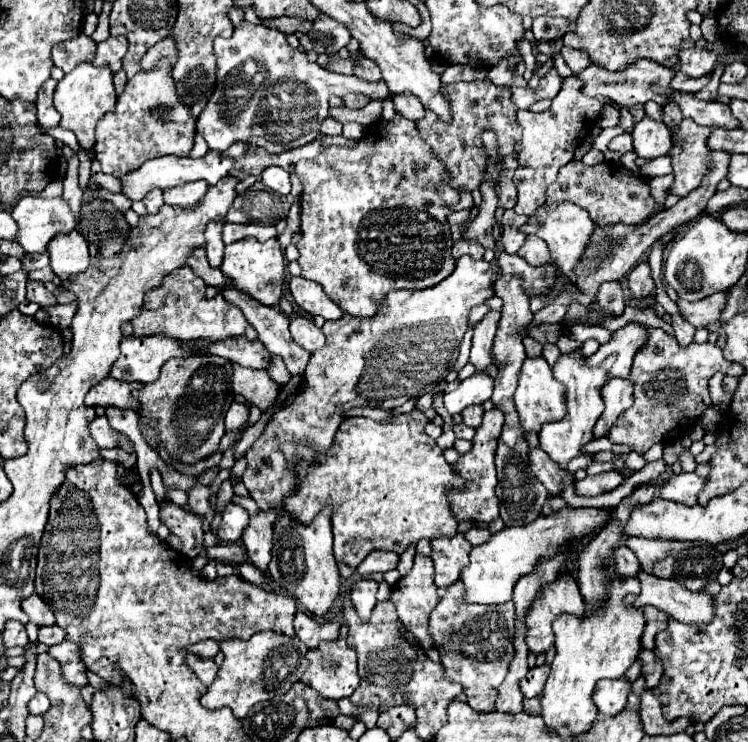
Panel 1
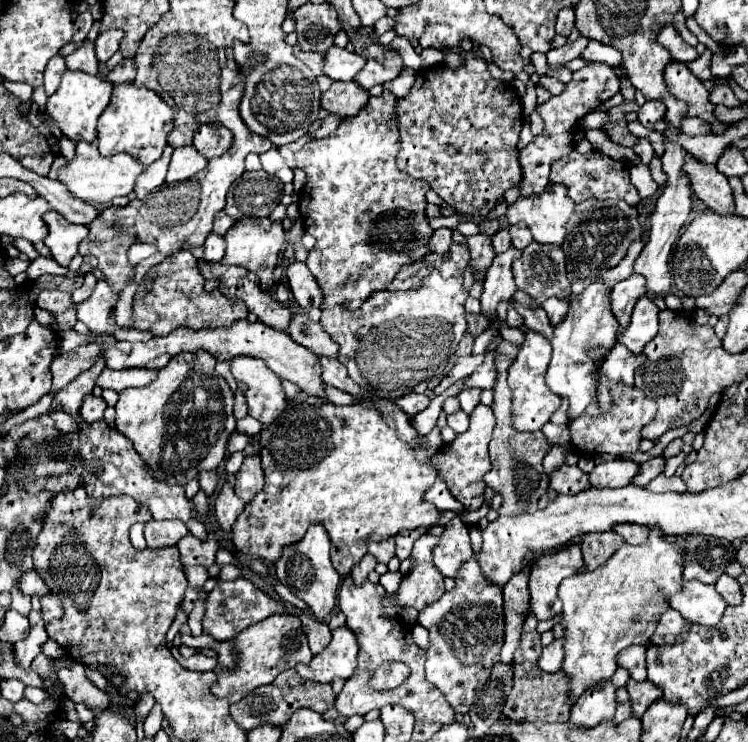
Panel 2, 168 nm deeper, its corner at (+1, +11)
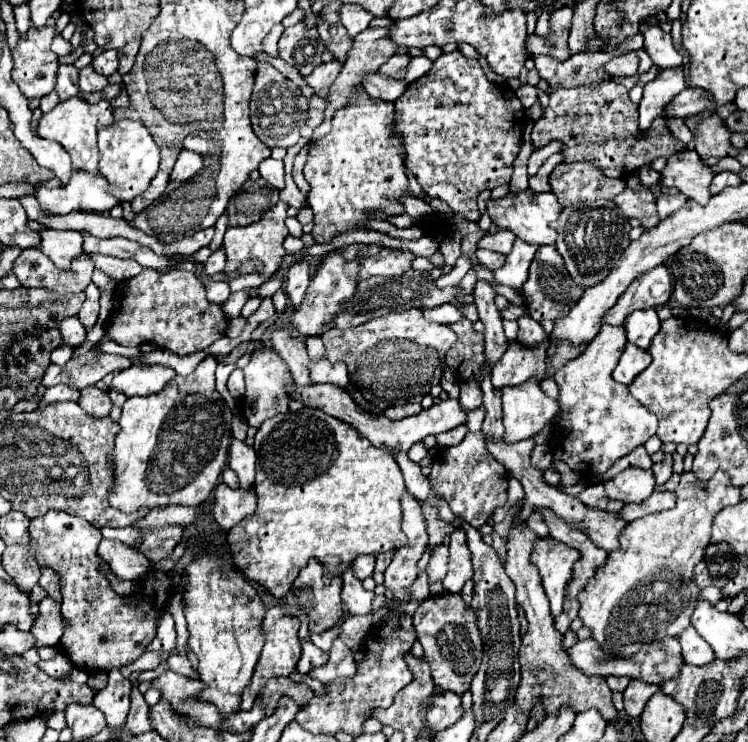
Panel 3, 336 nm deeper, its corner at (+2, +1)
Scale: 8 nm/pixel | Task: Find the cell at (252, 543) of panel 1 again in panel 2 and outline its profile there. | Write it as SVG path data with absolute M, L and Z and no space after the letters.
M247 456L243 460L241 470L237 472L237 480L235 480L235 490L237 496L245 502L253 500L253 494L257 494L263 488L265 480L263 480L263 470L261 470L261 460L259 456Z

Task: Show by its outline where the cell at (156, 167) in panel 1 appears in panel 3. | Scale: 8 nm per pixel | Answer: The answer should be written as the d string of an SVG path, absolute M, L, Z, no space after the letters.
M72 170L72 178L68 184L62 184L58 178L52 178L48 182L40 182L38 184L38 192L36 198L42 206L42 210L50 212L50 214L68 214L72 210L84 210L84 212L92 212L92 214L106 214L110 212L116 204L120 204L120 200L108 192L108 180L96 172L86 172L86 170Z

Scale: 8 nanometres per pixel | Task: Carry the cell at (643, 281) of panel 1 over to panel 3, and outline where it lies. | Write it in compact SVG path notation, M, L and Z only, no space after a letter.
M602 326L596 340L586 350L562 366L554 380L560 388L562 420L554 428L550 452L554 460L566 462L580 474L604 474L618 458L632 452L656 434L658 418L648 406L642 406L628 390L628 386L612 380L612 370L626 346L624 326Z

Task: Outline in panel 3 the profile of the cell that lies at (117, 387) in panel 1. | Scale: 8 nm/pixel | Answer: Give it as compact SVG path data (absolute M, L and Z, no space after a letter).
M138 364L138 366L130 366L126 370L120 370L114 378L112 378L112 388L130 396L148 396L148 394L156 394L158 390L162 390L166 386L166 382L170 382L176 376L176 372L172 368L166 366L146 366L146 364Z

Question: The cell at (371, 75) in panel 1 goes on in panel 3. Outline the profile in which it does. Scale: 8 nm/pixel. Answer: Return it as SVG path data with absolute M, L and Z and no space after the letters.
M336 60L326 62L326 64L320 64L320 66L314 68L312 74L306 76L306 82L316 90L318 96L326 98L326 94L330 92L330 86L332 86L332 82L336 80L336 76L340 74L342 66L344 66L344 64L342 64L342 62L336 62Z

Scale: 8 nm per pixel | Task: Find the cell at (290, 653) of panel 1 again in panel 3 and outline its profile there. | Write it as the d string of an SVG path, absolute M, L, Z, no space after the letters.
M272 606L268 612L266 612L266 620L262 622L262 630L264 630L264 636L266 636L266 642L264 642L264 648L262 648L262 654L260 654L260 660L254 668L254 676L252 676L252 682L248 684L248 688L244 690L242 694L242 704L240 704L240 710L250 710L254 700L258 698L260 690L264 688L266 680L268 678L276 678L276 676L290 676L296 672L296 664L300 660L300 654L302 654L302 648L300 648L300 640L298 640L298 628L300 628L300 622L298 618L292 618L292 616L286 616L282 606Z

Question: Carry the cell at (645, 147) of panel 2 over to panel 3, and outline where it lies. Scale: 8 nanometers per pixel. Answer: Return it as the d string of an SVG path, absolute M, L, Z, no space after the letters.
M648 166L640 168L640 170L638 170L638 176L640 176L640 180L642 180L644 186L652 186L652 184L656 184L656 182L660 180L660 174L658 174L656 170L648 168Z

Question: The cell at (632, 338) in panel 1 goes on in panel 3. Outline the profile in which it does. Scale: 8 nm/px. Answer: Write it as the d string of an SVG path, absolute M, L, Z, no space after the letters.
M654 308L634 310L632 314L628 314L628 318L624 322L624 328L626 328L628 342L636 344L638 348L648 350L648 346L652 344L652 338L660 330L660 320L658 320Z

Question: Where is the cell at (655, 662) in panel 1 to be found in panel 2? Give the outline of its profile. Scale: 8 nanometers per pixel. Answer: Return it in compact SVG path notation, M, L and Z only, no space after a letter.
M629 646L619 652L617 664L629 672L633 680L645 680L645 646Z

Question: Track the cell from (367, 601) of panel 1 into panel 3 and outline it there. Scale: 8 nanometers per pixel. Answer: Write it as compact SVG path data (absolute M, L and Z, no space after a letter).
M362 556L362 558L356 558L354 564L352 564L352 572L358 580L364 580L368 576L374 574L374 562L376 558L374 556Z

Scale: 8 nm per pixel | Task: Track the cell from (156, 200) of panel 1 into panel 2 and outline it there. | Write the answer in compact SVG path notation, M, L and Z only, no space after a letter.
M163 152L163 156L157 162L153 162L151 166L147 166L147 170L137 178L137 184L135 184L133 192L135 192L135 196L139 200L143 196L147 196L149 192L153 192L155 188L159 188L165 182L167 168L169 168L169 160L171 160L171 154Z

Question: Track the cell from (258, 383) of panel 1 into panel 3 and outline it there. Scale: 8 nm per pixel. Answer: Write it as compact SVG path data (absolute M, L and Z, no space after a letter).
M262 348L256 350L250 356L248 366L244 368L244 378L246 378L246 394L242 398L242 412L246 416L246 422L254 428L258 428L264 420L288 412L288 386L292 384L292 374L286 366L286 362L272 350L272 348Z

